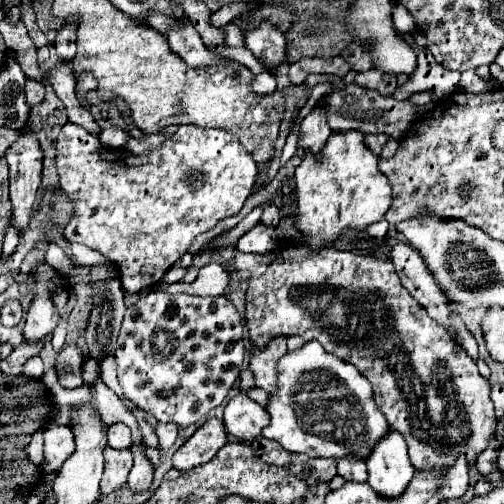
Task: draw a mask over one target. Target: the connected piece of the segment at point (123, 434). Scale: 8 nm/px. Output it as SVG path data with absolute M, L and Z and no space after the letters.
M112 424L108 428L108 446L116 450L130 448L132 438L130 438L130 428L126 424Z

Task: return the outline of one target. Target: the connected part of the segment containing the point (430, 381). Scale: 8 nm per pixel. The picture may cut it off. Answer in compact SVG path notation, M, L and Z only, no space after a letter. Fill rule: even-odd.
M298 246L282 250L282 254L276 258L272 254L258 256L236 249L234 266L236 274L248 282L244 318L250 344L258 344L258 348L262 348L270 336L288 338L292 334L302 336L304 342L318 340L328 352L354 364L362 376L370 380L374 386L374 400L390 426L404 436L416 472L446 470L448 466L456 464L460 454L466 456L468 466L476 464L478 456L488 448L488 442L496 432L490 382L480 376L476 362L456 346L444 328L440 332L440 326L430 320L426 310L410 296L410 292L406 292L406 288L402 288L390 260L358 256L334 248L312 252L308 246ZM312 296L316 298L316 308L310 308Z

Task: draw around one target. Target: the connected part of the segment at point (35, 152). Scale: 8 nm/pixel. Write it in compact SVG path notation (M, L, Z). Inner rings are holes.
M24 130L18 142L10 146L4 160L10 166L12 224L18 234L22 234L30 224L32 206L42 180L42 150L34 132Z

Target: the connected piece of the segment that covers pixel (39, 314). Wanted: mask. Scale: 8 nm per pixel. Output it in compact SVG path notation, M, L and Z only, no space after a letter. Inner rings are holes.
M48 264L38 266L38 272L34 276L34 286L32 286L36 298L34 298L34 302L26 314L26 324L24 324L26 342L42 340L58 324L58 310L52 304L52 294L48 290L48 284L56 274L58 272Z

